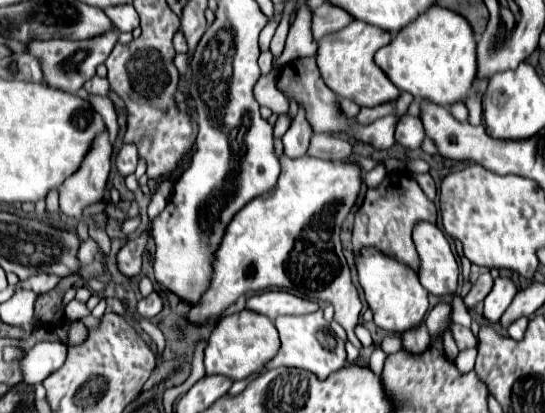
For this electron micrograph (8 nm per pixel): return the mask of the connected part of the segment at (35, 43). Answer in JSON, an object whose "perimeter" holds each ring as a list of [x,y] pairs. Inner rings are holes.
{"perimeter":[[[113,28],[109,34],[91,38],[91,40],[31,40],[27,42],[27,52],[31,56],[35,56],[41,62],[41,70],[43,70],[43,80],[59,90],[67,90],[67,92],[77,92],[87,80],[91,80],[95,76],[95,68],[99,64],[103,64],[107,60],[107,56],[111,54],[115,42],[117,42],[119,30]]]}

